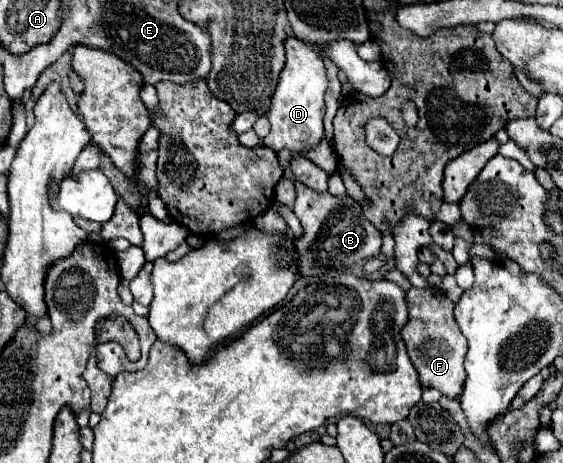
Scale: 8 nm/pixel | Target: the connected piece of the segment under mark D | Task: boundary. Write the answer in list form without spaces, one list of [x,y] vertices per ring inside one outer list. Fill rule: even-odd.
[[[295,37],[285,39],[285,67],[281,71],[279,87],[273,95],[273,103],[269,109],[269,121],[271,121],[271,133],[263,139],[263,143],[275,151],[289,149],[293,153],[313,147],[323,139],[323,115],[325,115],[325,89],[329,85],[325,63],[321,59],[321,53],[307,45],[305,41],[299,41]]]

